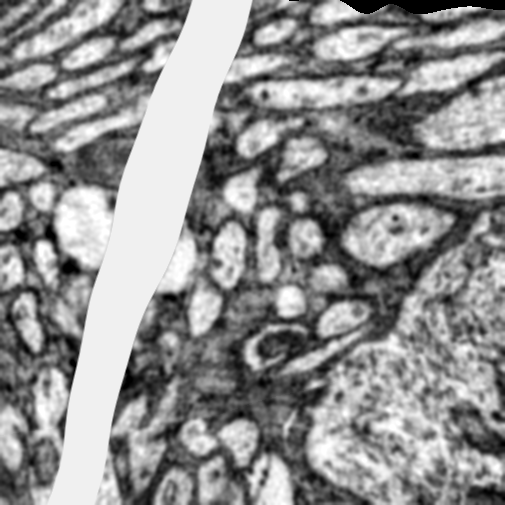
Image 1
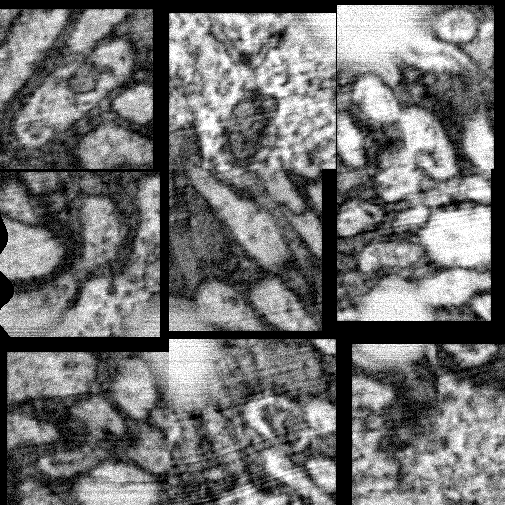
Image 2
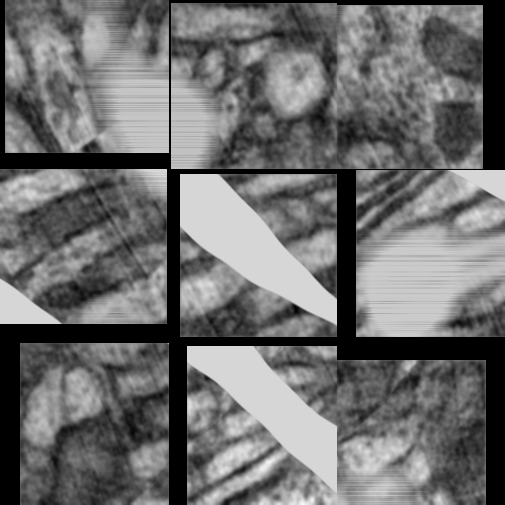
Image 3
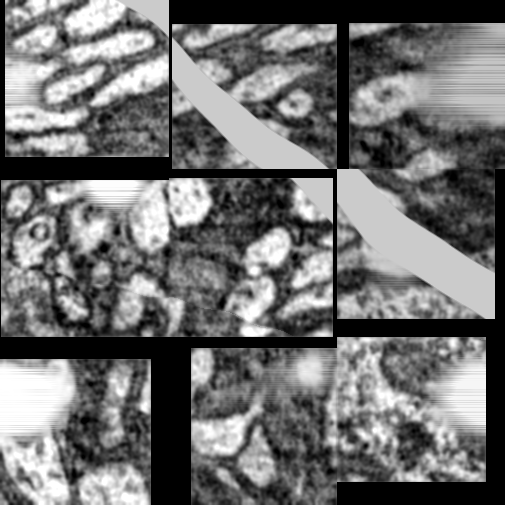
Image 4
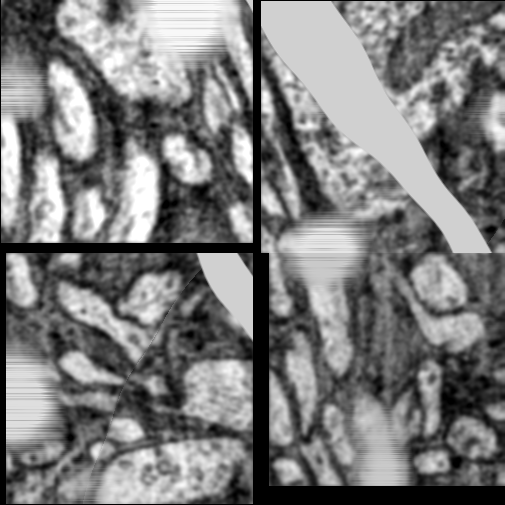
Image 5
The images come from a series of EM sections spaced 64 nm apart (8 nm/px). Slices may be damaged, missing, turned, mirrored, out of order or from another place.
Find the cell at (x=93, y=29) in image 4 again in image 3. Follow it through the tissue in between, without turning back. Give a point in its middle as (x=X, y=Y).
(x=485, y=218)

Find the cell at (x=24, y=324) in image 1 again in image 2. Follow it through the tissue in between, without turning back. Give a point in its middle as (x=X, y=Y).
(x=357, y=216)

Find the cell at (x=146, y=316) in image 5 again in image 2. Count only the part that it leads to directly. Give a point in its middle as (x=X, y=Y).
(x=166, y=443)

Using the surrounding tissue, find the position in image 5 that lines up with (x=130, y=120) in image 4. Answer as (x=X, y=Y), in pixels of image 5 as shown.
(x=384, y=366)

